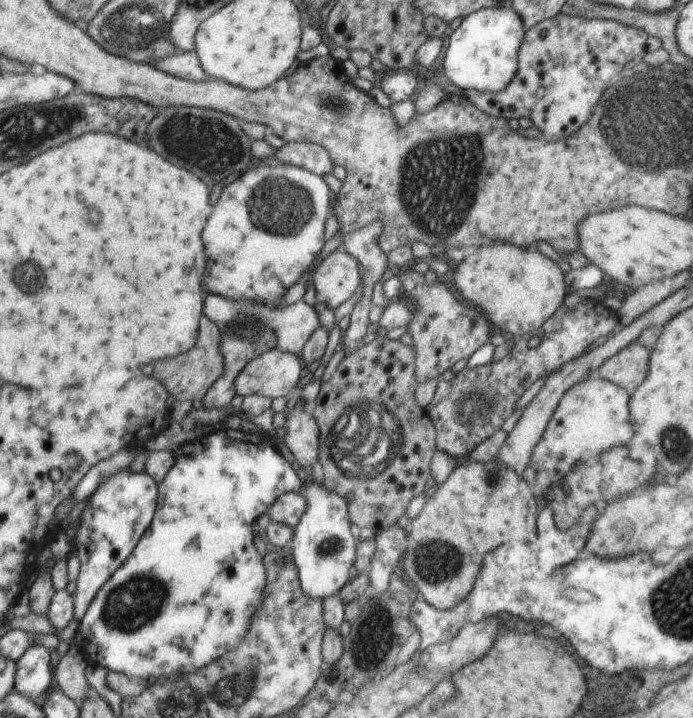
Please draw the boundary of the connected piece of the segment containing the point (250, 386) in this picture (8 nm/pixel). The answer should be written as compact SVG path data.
M272 349L252 360L234 380L236 395L256 394L276 399L295 390L304 365L298 354Z

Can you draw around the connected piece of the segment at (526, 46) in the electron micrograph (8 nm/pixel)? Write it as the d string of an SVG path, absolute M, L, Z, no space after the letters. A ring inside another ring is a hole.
M562 12L552 18L540 21L536 26L525 31L522 44L519 46L518 70L510 84L499 93L478 93L463 91L462 94L478 110L493 117L530 118L532 124L542 132L540 138L546 140L564 140L571 137L588 122L602 92L610 82L615 83L626 65L636 56L643 56L646 51L648 34L643 30L624 23L596 17L571 17Z

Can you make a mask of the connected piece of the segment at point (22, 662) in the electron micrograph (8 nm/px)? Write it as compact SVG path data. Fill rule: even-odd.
M31 645L17 661L16 684L13 691L26 694L37 701L52 684L52 666L48 649Z

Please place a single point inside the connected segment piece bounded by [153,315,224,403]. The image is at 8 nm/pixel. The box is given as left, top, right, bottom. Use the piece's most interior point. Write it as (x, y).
(188, 376)

